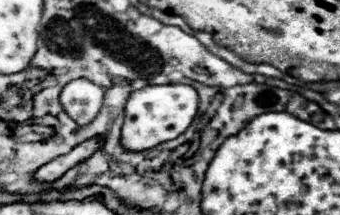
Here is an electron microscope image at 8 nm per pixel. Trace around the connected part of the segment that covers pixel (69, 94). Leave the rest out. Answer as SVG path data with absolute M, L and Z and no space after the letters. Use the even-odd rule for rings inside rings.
M76 79L72 83L68 83L64 89L62 89L62 95L60 95L60 103L64 107L64 111L76 121L76 109L80 107L82 111L86 109L92 109L94 101L92 99L104 99L104 91L102 87L90 83L88 79Z

